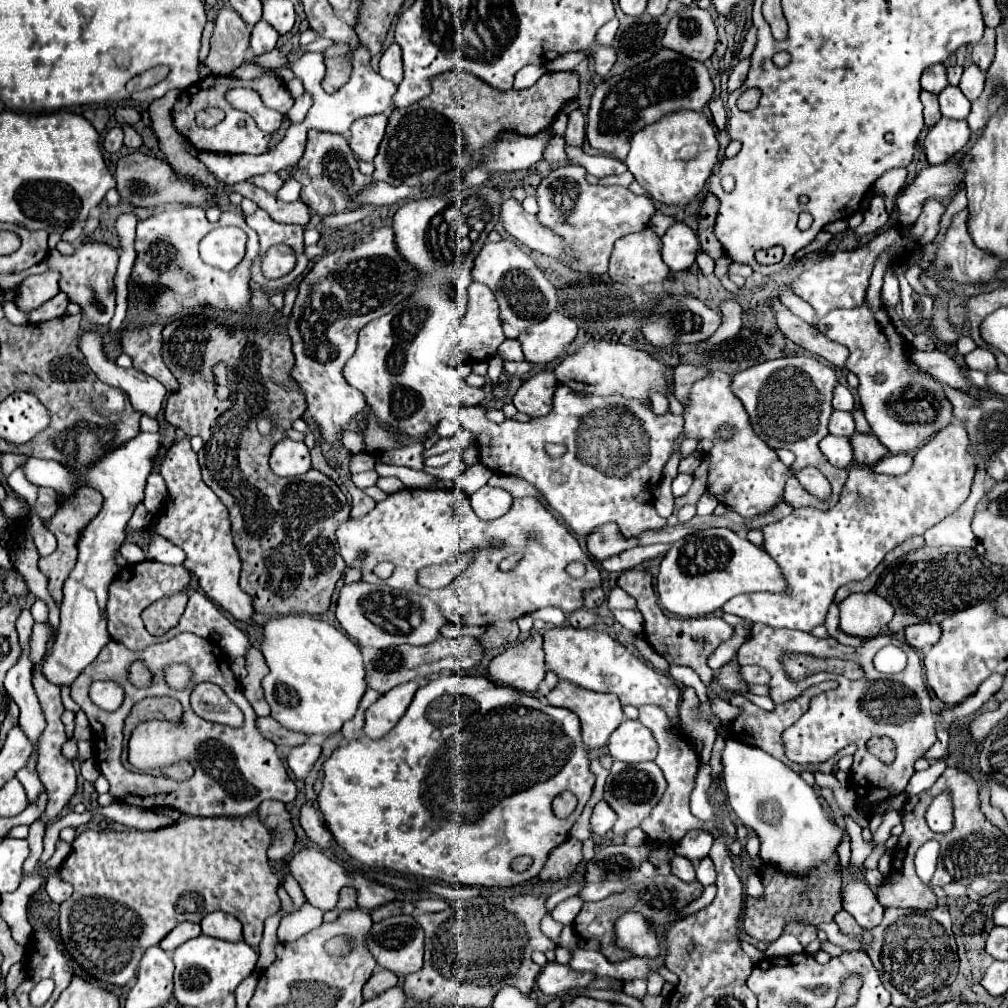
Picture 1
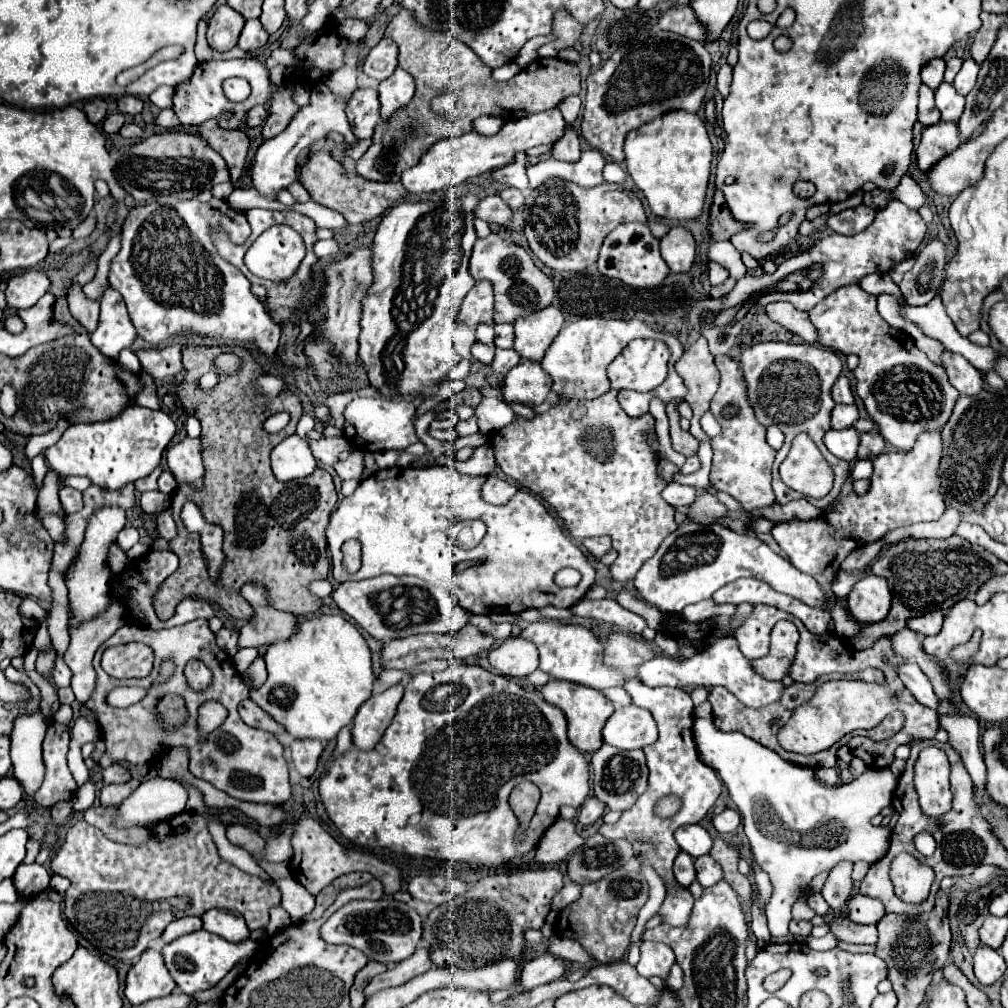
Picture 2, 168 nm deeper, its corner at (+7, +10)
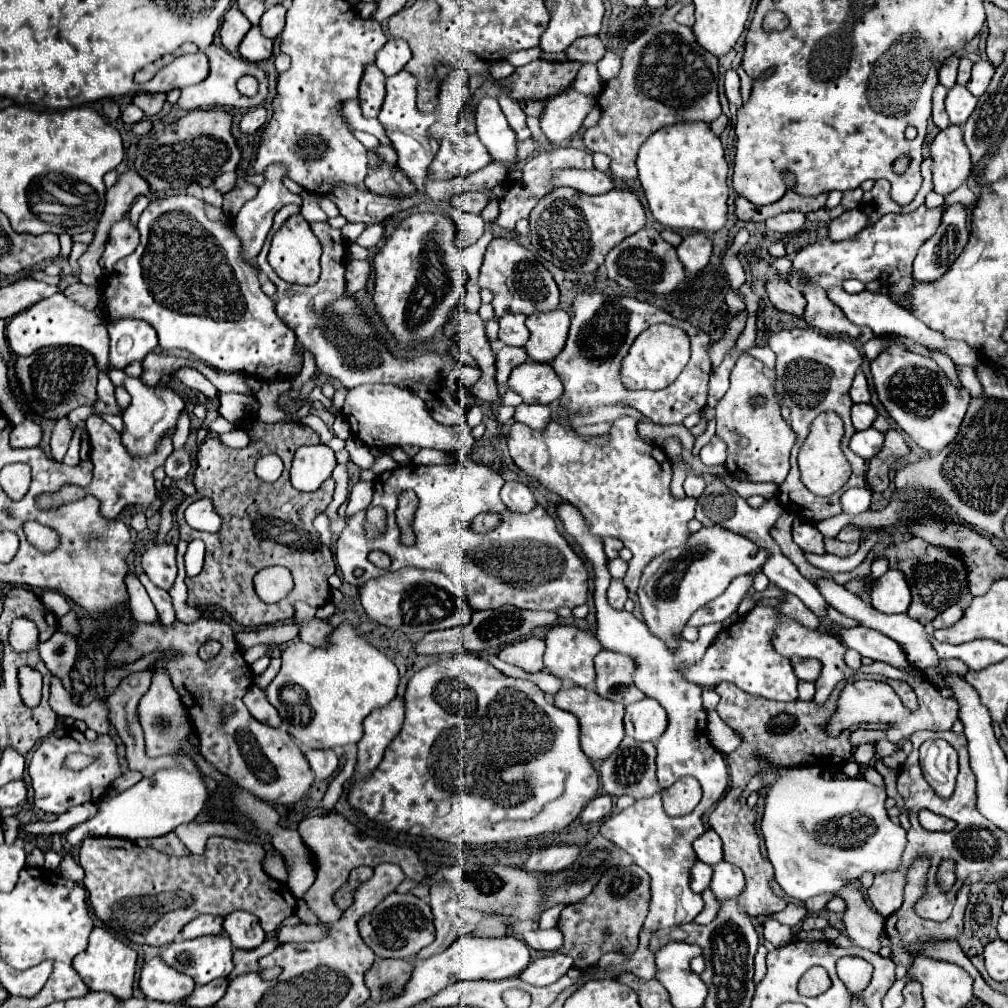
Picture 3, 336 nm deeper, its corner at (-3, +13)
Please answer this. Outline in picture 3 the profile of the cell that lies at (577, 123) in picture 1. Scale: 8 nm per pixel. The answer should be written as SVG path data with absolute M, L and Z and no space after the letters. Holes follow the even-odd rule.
M560 147L560 149L540 151L536 157L528 159L522 167L522 179L508 183L508 191L506 191L504 199L500 201L500 215L496 219L496 225L512 231L520 219L528 219L530 211L536 207L536 203L550 191L550 181L552 181L550 173L560 171L560 169L594 169L592 155L588 151L574 149L574 147Z

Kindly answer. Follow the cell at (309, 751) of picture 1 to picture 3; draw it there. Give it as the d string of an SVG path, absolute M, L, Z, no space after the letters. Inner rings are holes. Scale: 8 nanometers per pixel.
M312 749L306 753L306 759L312 767L312 771L316 773L316 777L320 779L328 779L332 777L332 773L338 769L338 757L334 751L320 751L320 749Z

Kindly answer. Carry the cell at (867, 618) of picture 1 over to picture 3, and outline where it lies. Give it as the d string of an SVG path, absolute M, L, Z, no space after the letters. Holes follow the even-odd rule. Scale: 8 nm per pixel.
M888 569L882 577L872 583L872 607L882 613L904 613L908 611L912 597L910 585L904 573Z

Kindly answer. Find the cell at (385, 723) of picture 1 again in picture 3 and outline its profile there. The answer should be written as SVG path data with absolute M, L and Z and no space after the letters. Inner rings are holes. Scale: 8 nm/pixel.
M394 699L386 709L378 709L364 719L364 737L358 743L356 771L360 777L370 777L380 765L384 749L400 733L404 721L404 701Z

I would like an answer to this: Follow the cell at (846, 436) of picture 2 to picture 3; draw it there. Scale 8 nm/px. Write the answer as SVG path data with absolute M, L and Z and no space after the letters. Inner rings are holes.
M874 427L856 431L850 441L850 449L864 461L870 461L882 449L882 445L884 445L884 433L876 431Z

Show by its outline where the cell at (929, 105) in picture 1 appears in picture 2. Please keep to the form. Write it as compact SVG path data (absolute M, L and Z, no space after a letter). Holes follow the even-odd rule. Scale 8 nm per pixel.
M922 84L920 102L918 102L918 122L922 122L924 126L930 126L930 124L936 124L938 120L940 120L940 112L934 104L934 90Z

